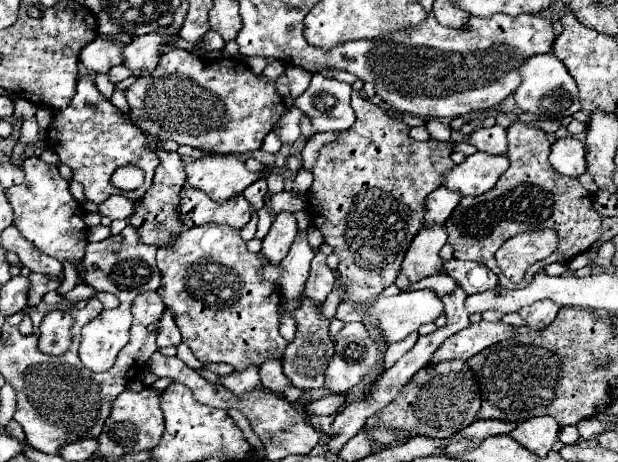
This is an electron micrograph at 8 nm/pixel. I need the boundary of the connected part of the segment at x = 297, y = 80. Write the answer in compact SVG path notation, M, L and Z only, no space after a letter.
M287 66L285 74L287 74L287 78L289 78L290 95L293 98L302 94L303 90L309 86L311 72L305 72L305 70L299 68L299 66Z

